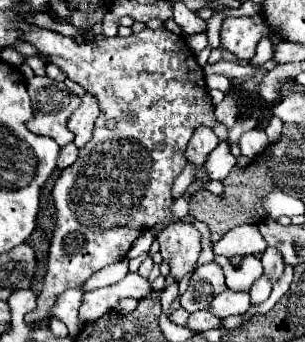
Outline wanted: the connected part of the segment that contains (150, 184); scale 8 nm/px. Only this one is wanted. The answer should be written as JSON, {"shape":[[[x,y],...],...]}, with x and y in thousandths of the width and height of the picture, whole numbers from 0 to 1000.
{"shape":[[[89,67],[56,73],[75,91],[75,114],[89,126],[115,132],[141,161],[154,161],[161,178],[207,202],[233,237],[259,243],[285,272],[311,278],[331,325],[311,354],[305,401],[259,442],[252,471],[200,500],[167,558],[187,640],[161,716],[148,827],[134,863],[121,868],[121,904],[82,927],[82,944],[108,950],[121,939],[161,933],[161,904],[174,898],[187,863],[200,863],[213,845],[266,839],[325,787],[410,757],[436,705],[469,675],[528,652],[554,658],[567,646],[561,547],[574,518],[607,488],[600,442],[646,371],[698,377],[718,365],[718,354],[698,330],[705,313],[672,249],[672,213],[652,196],[633,149],[620,149],[600,108],[548,85],[469,85],[449,102],[364,114],[325,108],[325,126],[259,132],[239,108],[213,108]]]}

